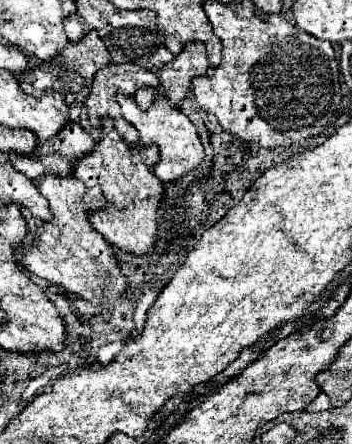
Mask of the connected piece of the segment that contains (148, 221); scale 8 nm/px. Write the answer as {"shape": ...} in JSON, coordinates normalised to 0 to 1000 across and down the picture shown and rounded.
{"shape":[[[295,268],[290,282],[295,282],[290,313],[267,327],[250,358],[216,372],[210,399],[233,403],[244,421],[284,417],[290,435],[301,439],[301,453],[307,453],[301,471],[256,475],[256,495],[267,516],[284,520],[284,529],[313,552],[369,574],[398,574],[398,579],[426,574],[449,547],[443,475],[455,471],[460,439],[466,439],[460,408],[426,381],[449,365],[455,340],[446,327],[403,327],[403,336],[392,340],[364,336],[364,327],[324,291],[318,268]]]}

